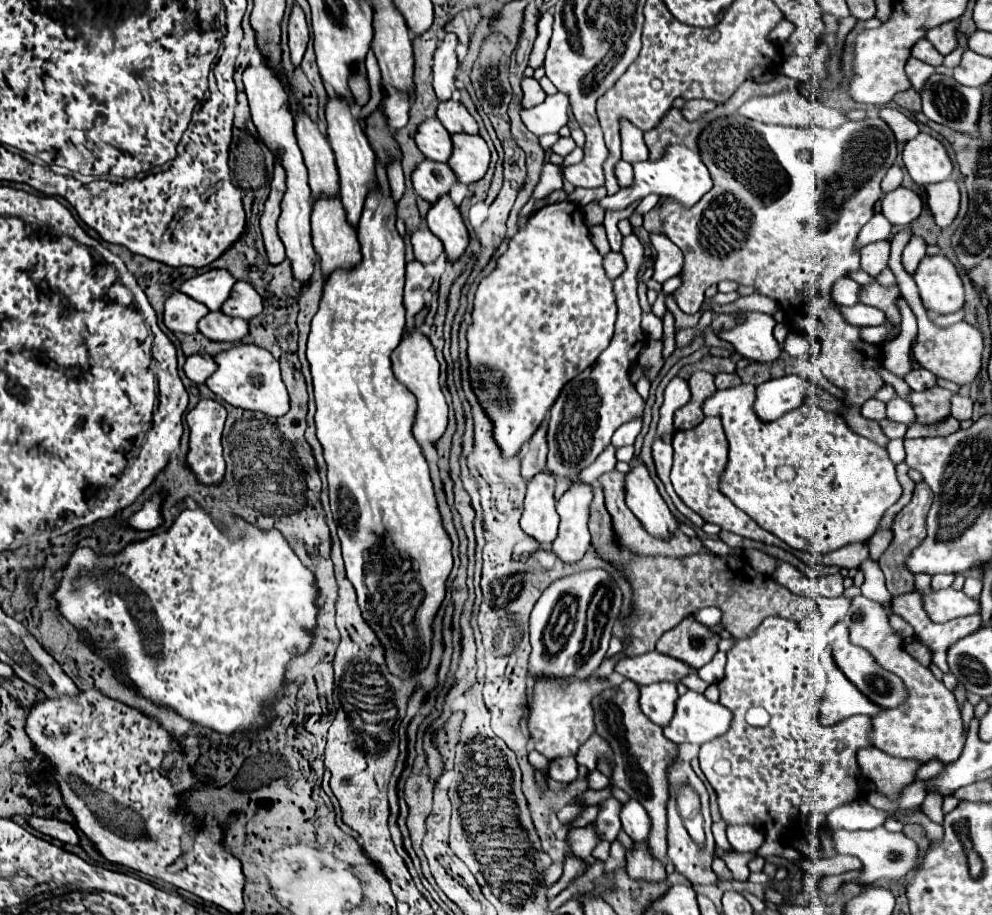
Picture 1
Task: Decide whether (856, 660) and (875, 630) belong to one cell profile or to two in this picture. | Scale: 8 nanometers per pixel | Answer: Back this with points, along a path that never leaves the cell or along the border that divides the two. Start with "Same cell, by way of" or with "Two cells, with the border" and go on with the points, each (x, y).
Two cells, with the border (848, 635), (849, 640), (854, 645), (863, 648), (865, 652), (870, 652), (882, 669), (888, 670), (891, 674), (896, 674), (903, 681), (904, 687)

